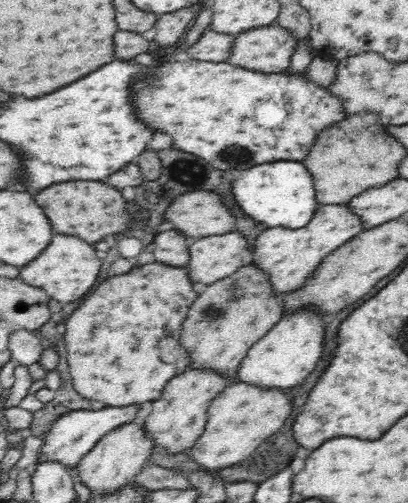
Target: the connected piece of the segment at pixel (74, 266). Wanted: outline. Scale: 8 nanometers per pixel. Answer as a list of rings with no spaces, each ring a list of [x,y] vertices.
[[[56,233],[50,246],[45,248],[33,261],[19,272],[22,281],[30,286],[44,289],[51,299],[61,303],[70,303],[84,298],[98,280],[102,259],[96,255],[96,249],[81,238]]]

